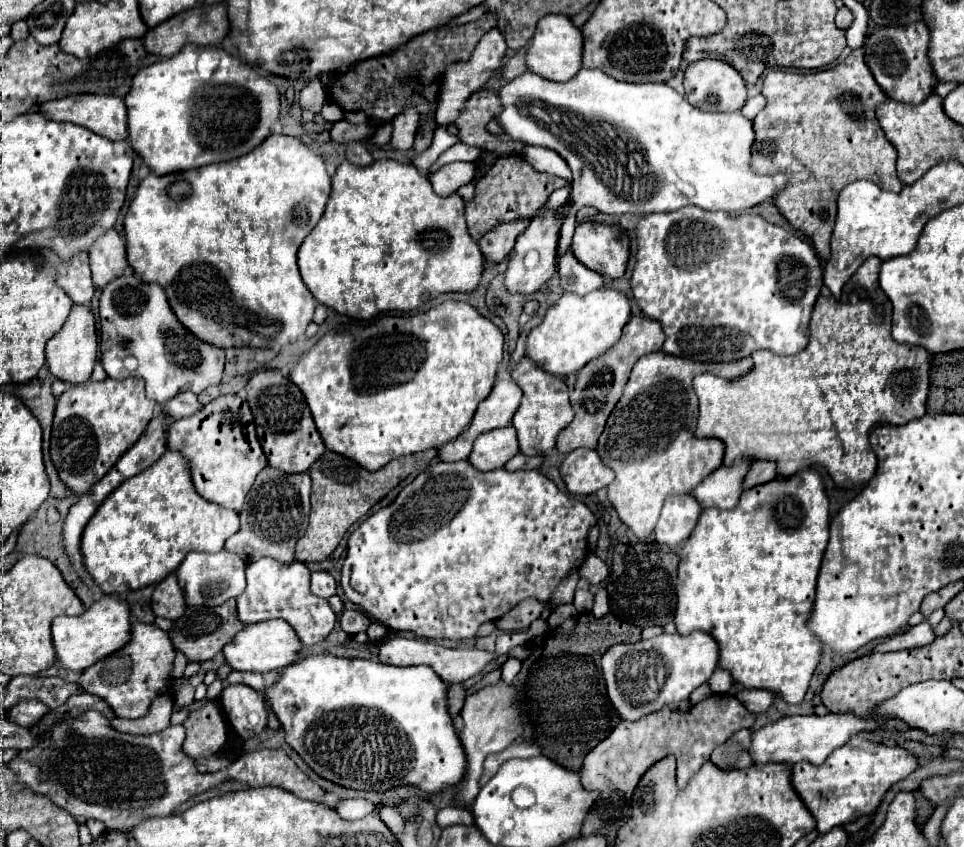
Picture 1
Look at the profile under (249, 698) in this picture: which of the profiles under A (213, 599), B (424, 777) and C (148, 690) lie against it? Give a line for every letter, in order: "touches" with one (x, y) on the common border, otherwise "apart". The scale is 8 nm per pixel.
A: apart
B: touches (264, 700)
C: apart

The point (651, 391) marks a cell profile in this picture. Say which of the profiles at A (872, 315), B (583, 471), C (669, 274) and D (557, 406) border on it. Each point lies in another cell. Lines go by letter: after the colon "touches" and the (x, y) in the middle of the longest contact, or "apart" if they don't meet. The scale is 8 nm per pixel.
A: touches (698, 404)
B: touches (608, 467)
C: touches (703, 361)
D: apart

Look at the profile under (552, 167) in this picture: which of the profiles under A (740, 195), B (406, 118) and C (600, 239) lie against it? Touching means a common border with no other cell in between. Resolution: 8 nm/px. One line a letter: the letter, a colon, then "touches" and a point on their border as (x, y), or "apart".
A: touches (558, 155)
B: apart
C: apart

